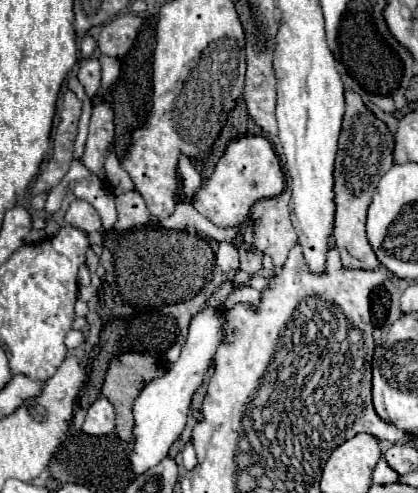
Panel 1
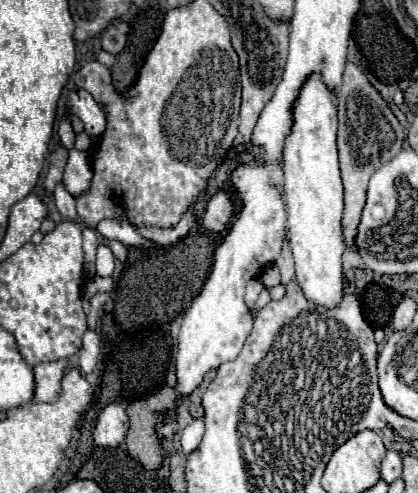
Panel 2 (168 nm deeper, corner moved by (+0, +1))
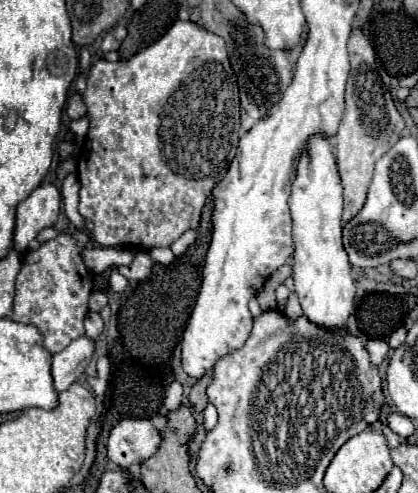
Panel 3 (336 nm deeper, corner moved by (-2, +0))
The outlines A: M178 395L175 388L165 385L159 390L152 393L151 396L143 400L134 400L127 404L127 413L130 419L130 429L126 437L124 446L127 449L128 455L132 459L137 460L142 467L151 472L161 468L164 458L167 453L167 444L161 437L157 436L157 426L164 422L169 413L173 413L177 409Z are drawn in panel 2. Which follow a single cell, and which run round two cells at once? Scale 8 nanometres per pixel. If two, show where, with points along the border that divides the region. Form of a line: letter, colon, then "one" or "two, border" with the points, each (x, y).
A: one

